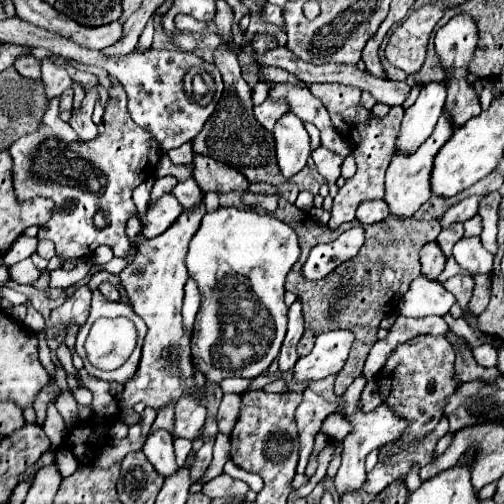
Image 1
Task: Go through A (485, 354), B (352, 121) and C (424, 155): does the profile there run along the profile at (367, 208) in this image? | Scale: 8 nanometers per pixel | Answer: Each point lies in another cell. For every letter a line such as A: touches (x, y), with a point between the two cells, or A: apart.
A: apart
B: touches (363, 201)
C: touches (386, 205)

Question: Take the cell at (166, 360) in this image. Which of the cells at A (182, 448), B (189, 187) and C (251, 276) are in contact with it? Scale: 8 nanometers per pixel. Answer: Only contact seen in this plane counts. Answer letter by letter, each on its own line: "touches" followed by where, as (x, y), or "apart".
A: apart
B: touches (194, 204)
C: touches (187, 252)

